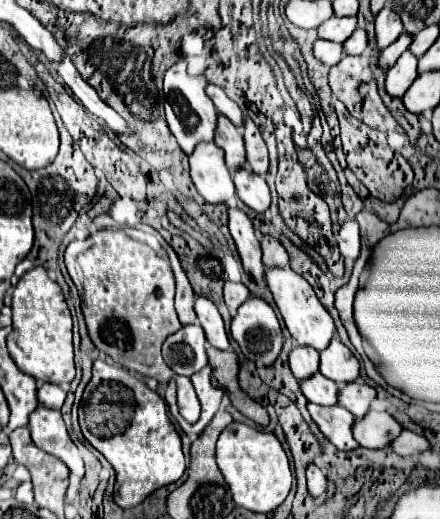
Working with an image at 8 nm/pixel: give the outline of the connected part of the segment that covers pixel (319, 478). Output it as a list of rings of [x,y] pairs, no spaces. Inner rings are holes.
[[[309,464],[307,466],[307,488],[309,488],[309,494],[313,498],[323,496],[325,490],[327,490],[327,478],[321,472],[321,468],[315,466],[315,464]]]

